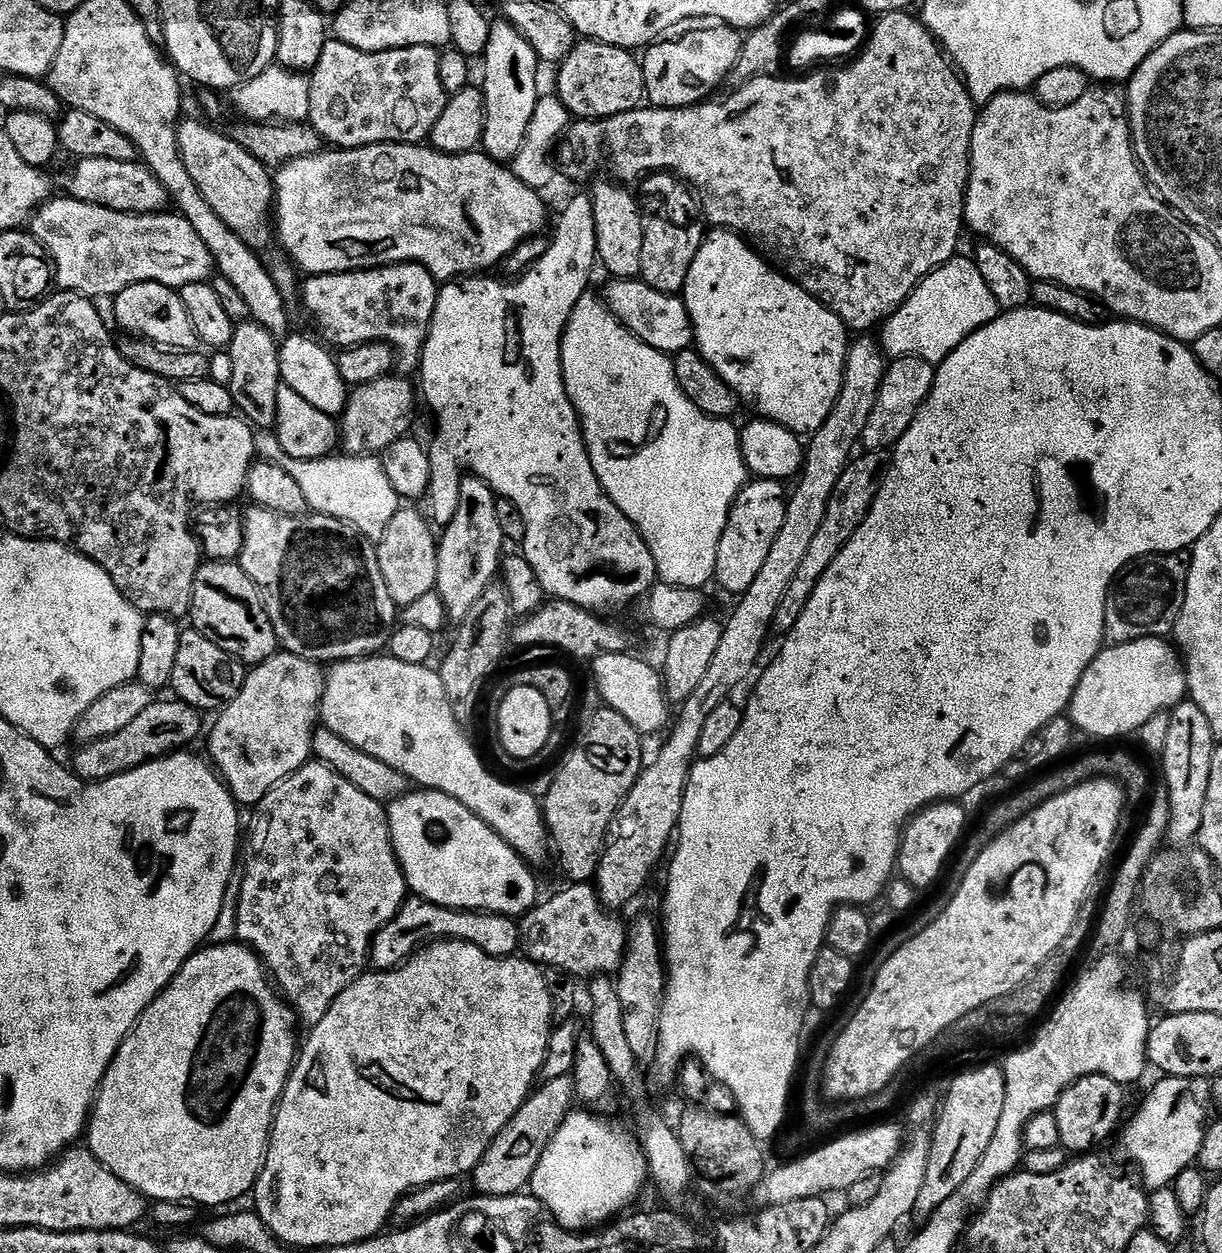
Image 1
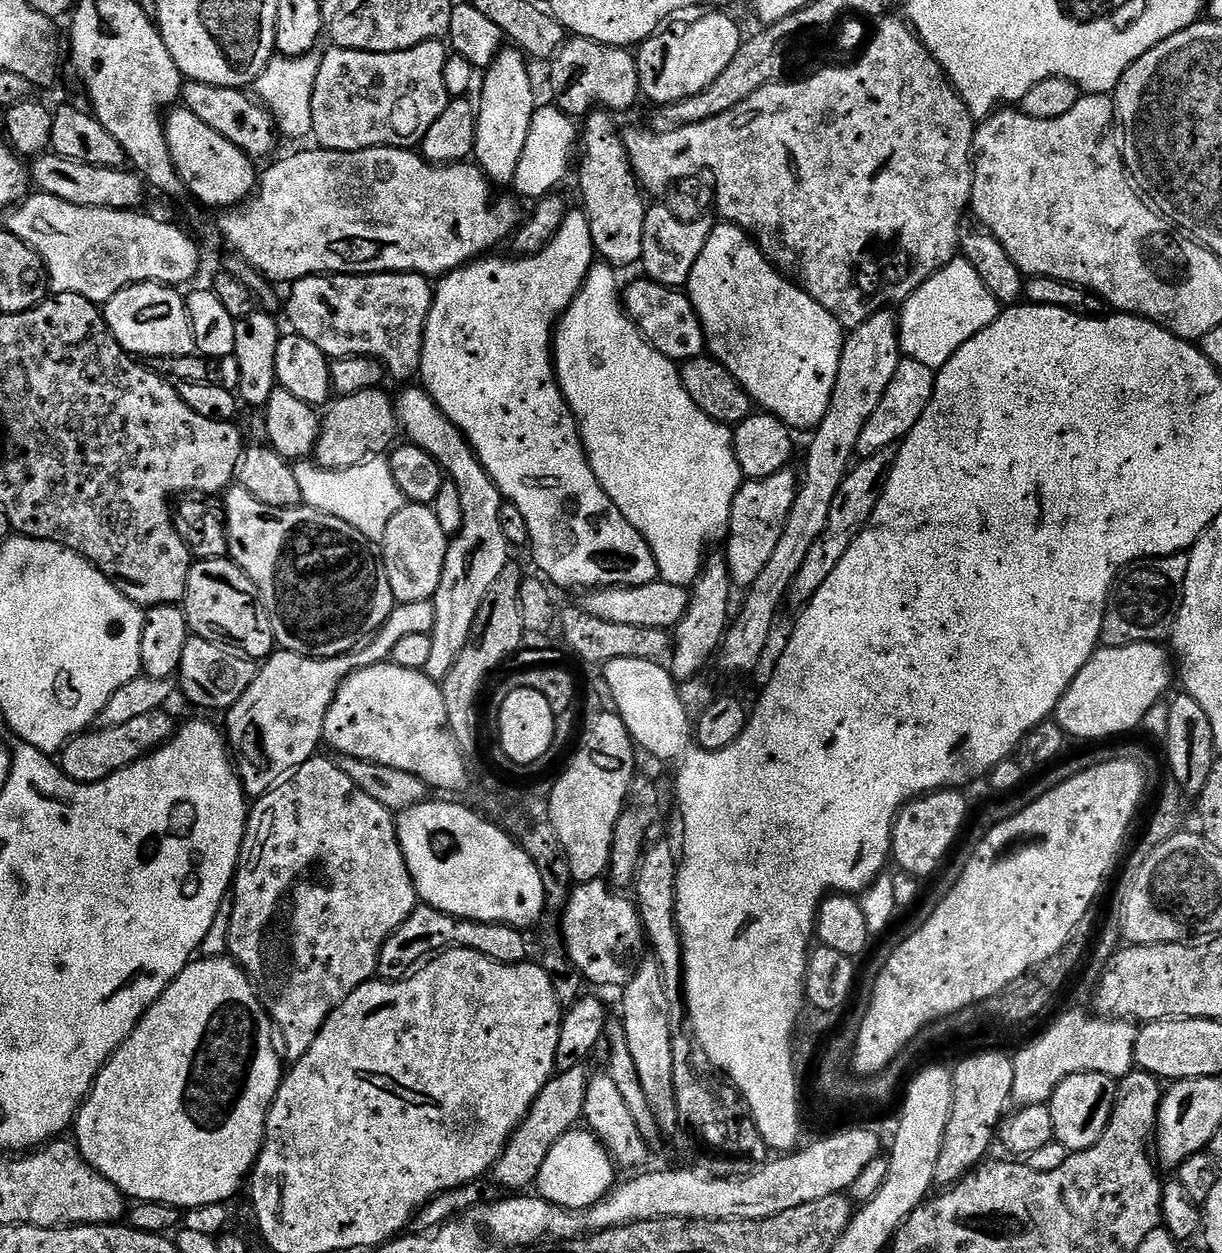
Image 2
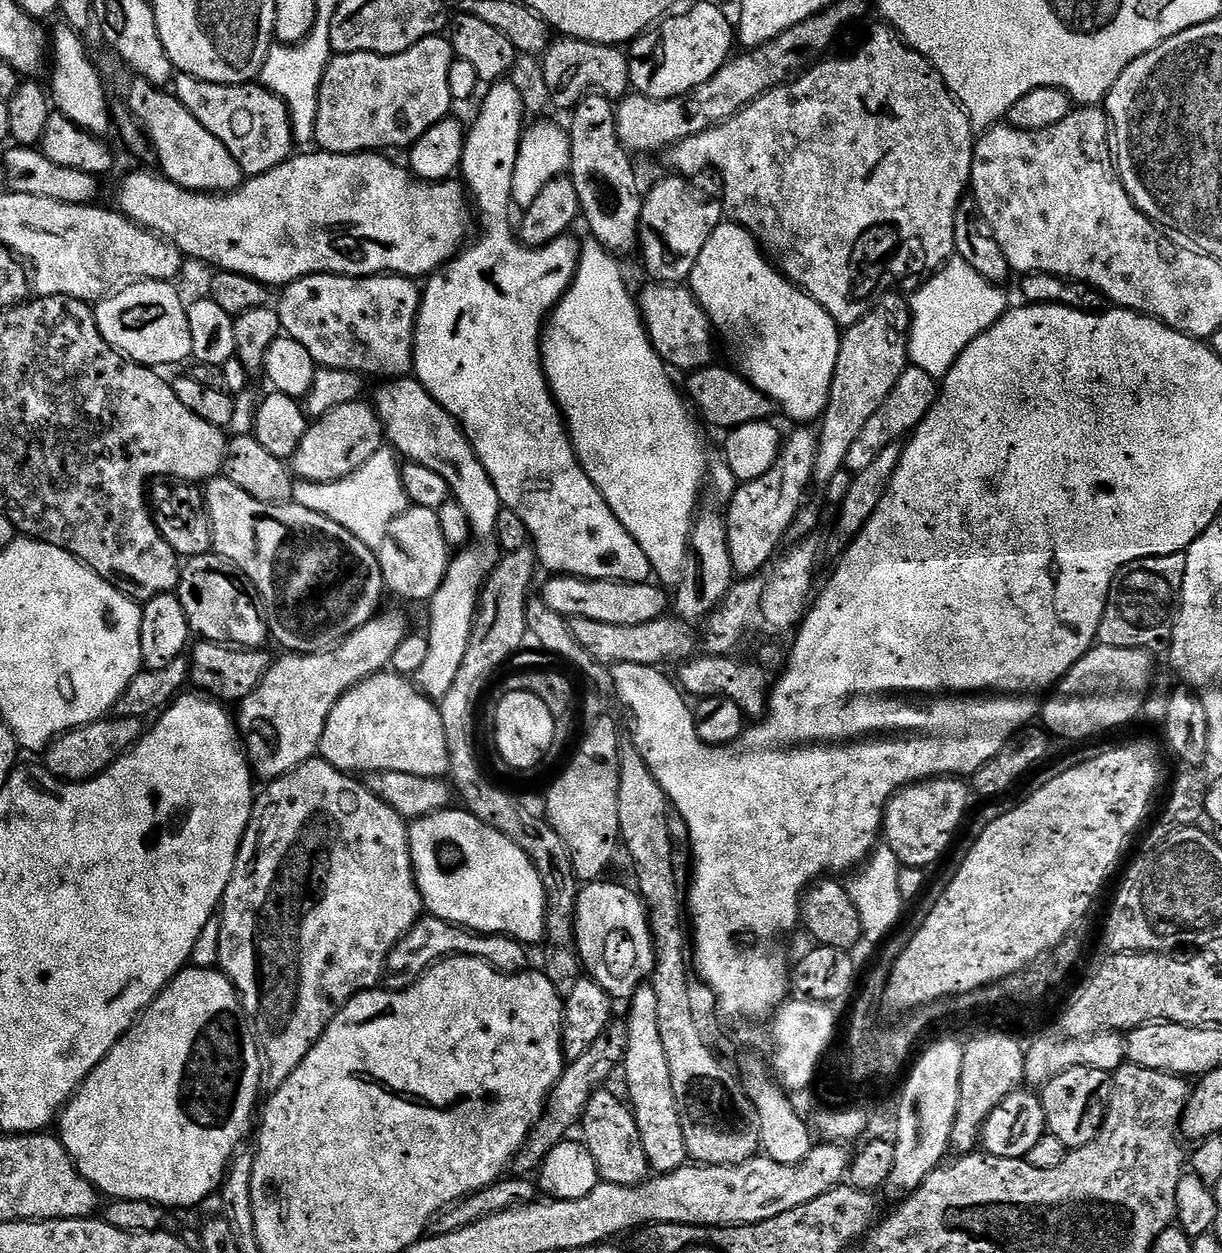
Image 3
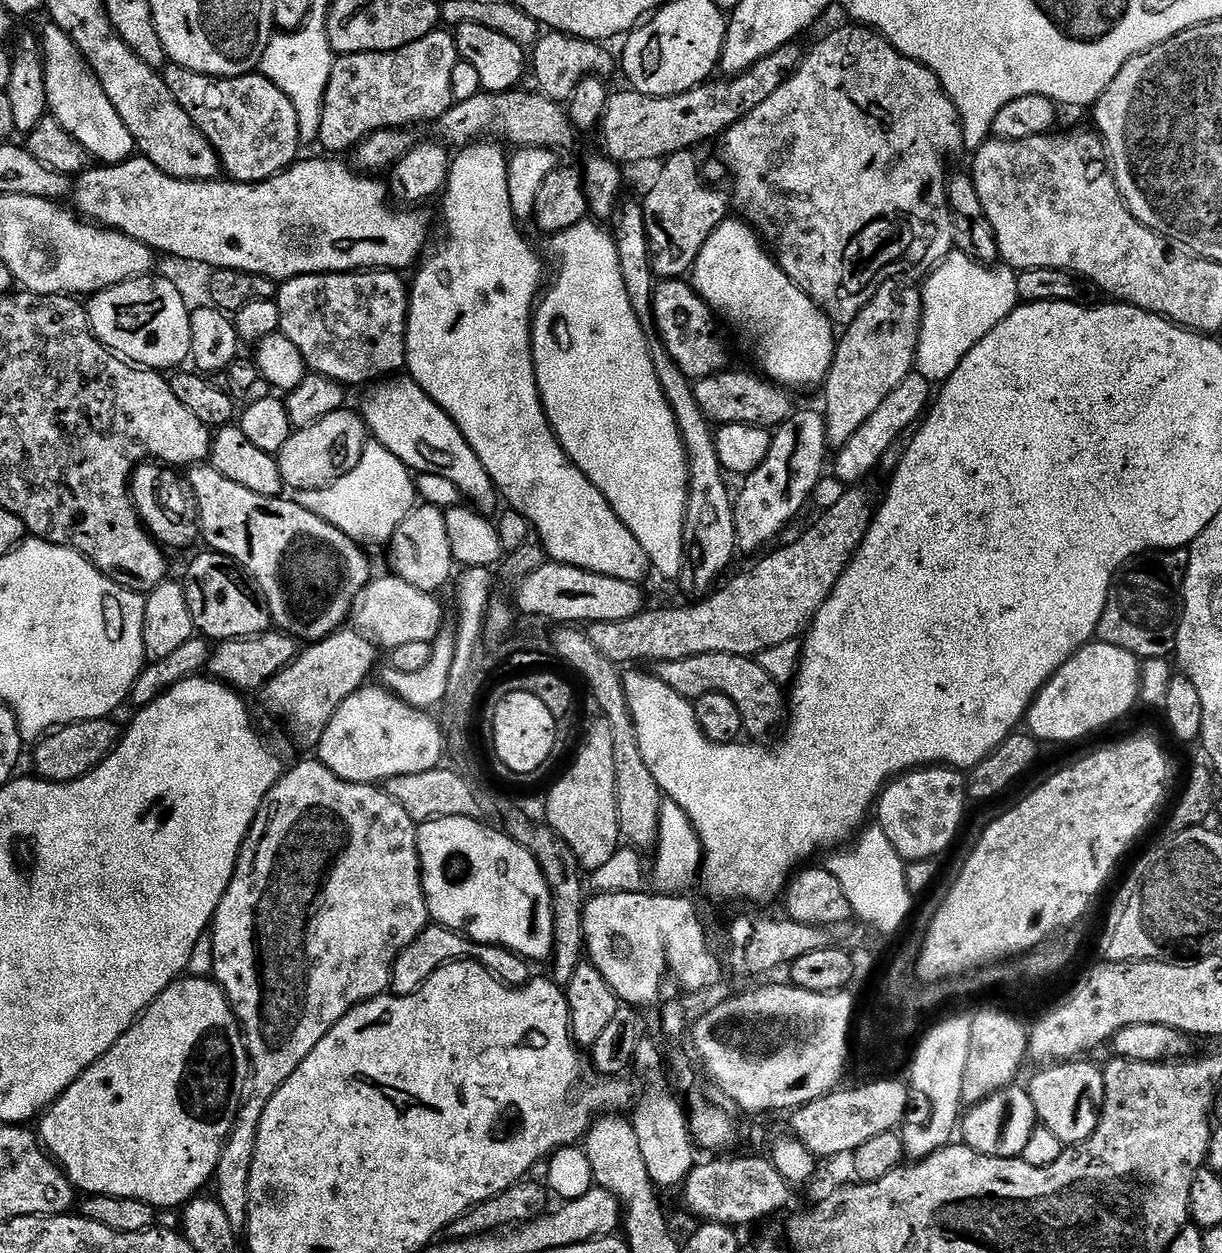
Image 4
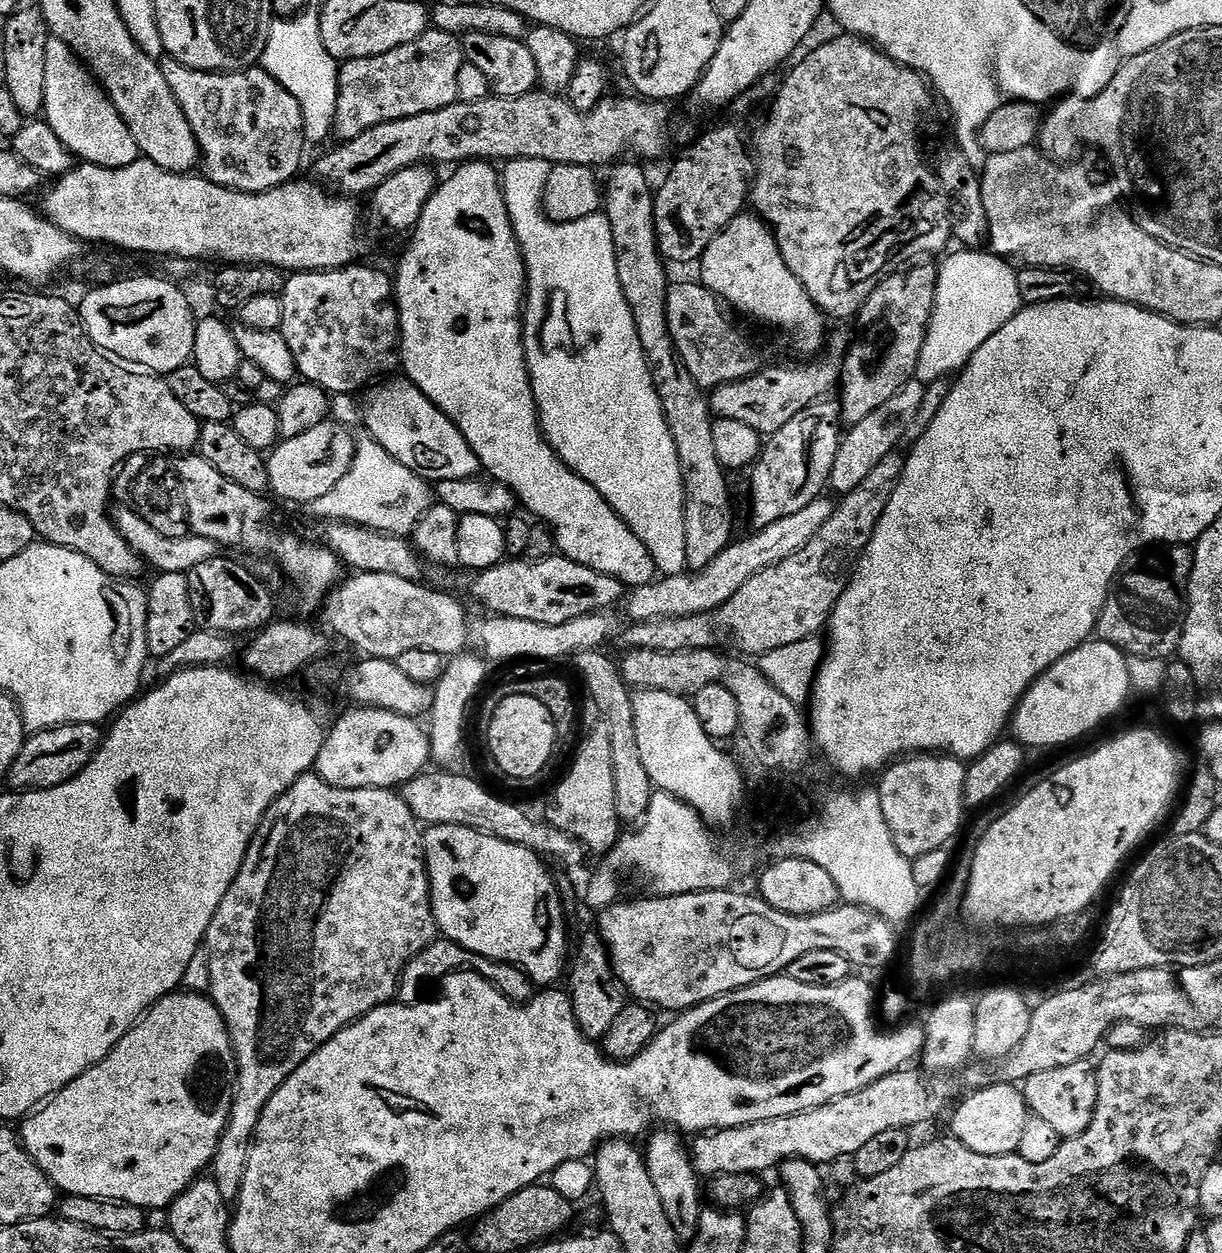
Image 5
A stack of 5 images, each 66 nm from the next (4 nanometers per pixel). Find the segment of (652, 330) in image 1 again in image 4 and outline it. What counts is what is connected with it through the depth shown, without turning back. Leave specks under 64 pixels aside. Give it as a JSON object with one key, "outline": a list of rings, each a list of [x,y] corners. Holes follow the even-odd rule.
{"outline":[[[680,278],[661,279],[652,296],[652,319],[654,328],[660,331],[659,343],[667,348],[670,358],[678,362],[682,374],[686,374],[689,380],[695,382],[729,367],[728,344],[720,333],[721,321],[691,283]]]}

